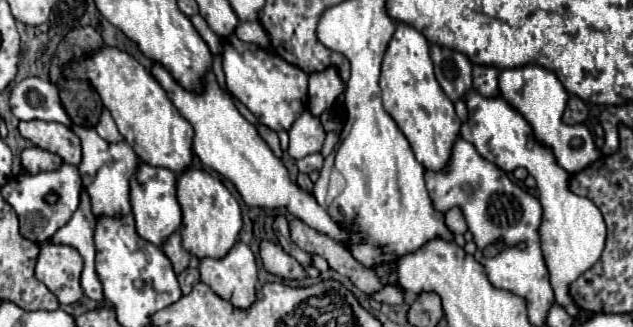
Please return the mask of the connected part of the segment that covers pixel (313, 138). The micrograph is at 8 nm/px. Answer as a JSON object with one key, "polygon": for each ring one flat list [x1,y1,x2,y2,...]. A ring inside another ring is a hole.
{"polygon":[[304,112,294,126,290,128,290,148,288,154,296,160,308,156,308,154,316,154,322,150,324,144,324,128,320,124,320,120,316,116,312,116,310,112]]}

